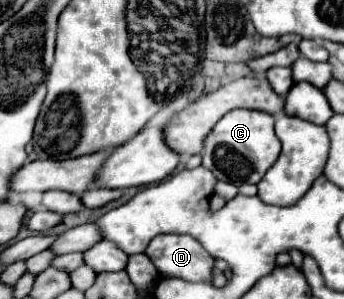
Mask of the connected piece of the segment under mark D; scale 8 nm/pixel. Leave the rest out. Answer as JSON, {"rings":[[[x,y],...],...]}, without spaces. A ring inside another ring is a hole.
{"rings":[[[156,236],[144,254],[152,260],[162,278],[212,282],[214,258],[192,236]]]}

